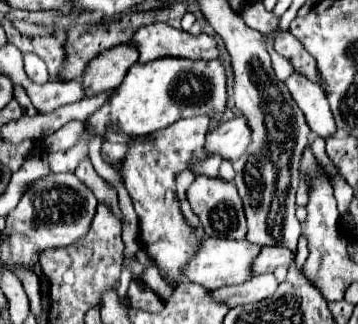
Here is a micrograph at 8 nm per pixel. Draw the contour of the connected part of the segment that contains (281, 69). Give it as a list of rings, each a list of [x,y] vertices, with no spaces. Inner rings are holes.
[[[267,46],[267,50],[269,50],[269,54],[271,54],[271,60],[273,60],[273,68],[275,68],[277,78],[279,78],[281,82],[283,82],[283,80],[287,80],[287,78],[295,72],[293,64],[291,64],[287,58],[283,58],[281,54],[277,54],[273,46]]]

